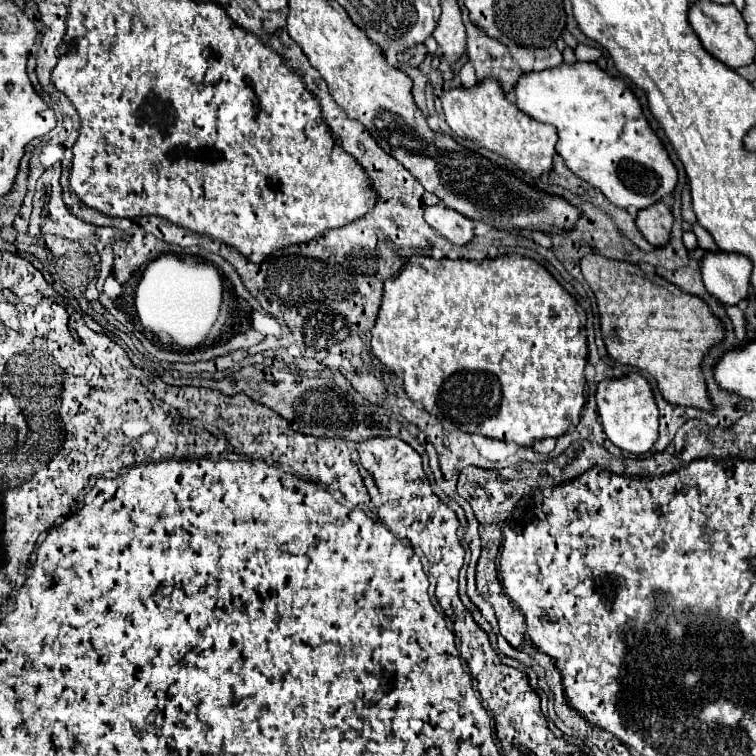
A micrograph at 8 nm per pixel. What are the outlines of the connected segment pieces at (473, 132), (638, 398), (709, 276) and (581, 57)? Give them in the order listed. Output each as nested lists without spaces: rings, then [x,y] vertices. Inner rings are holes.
[[[484,79],[472,89],[450,89],[442,97],[442,111],[446,123],[458,137],[468,137],[480,147],[500,155],[510,161],[514,167],[528,173],[532,179],[538,179],[542,173],[552,171],[552,157],[556,155],[554,147],[558,141],[558,131],[552,125],[544,125],[522,113],[500,89],[496,79]]]
[[[628,373],[620,379],[604,379],[598,383],[596,403],[604,433],[618,449],[642,455],[658,439],[658,407],[648,381],[640,373]]]
[[[704,251],[700,261],[700,275],[706,291],[724,305],[736,305],[748,297],[748,279],[752,261],[742,253]]]
[[[578,45],[576,47],[576,59],[578,61],[596,61],[602,57],[602,51],[596,47],[588,47],[588,45]]]

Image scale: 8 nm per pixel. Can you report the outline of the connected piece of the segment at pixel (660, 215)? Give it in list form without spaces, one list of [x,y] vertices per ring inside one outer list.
[[[658,201],[656,205],[650,205],[636,215],[636,227],[644,235],[644,239],[654,245],[666,245],[670,239],[670,229],[672,229],[672,213],[664,205],[664,201]]]

